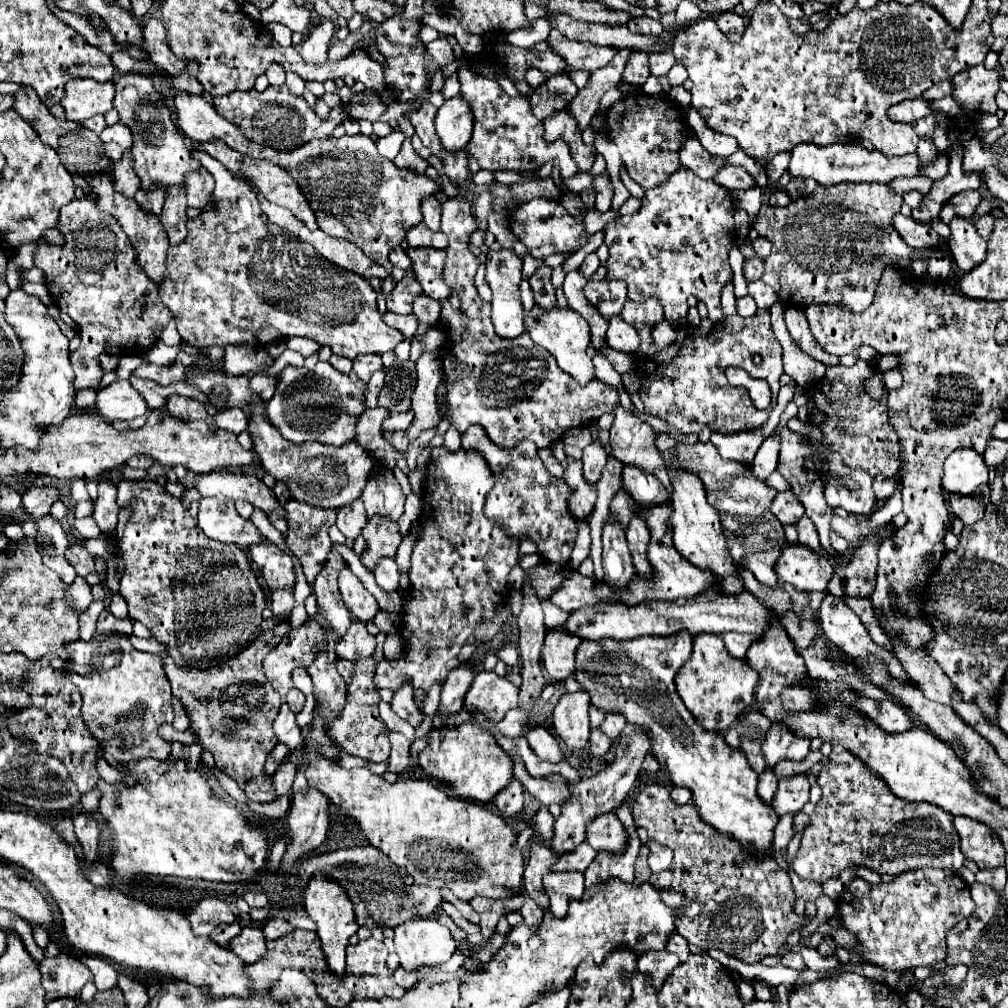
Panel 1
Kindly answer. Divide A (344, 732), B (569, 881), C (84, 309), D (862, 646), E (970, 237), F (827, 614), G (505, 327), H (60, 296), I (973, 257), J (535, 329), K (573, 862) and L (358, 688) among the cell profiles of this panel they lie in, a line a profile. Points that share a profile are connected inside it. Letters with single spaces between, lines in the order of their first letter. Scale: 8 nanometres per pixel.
A L
B
C H
D F
E I
G
J
K

